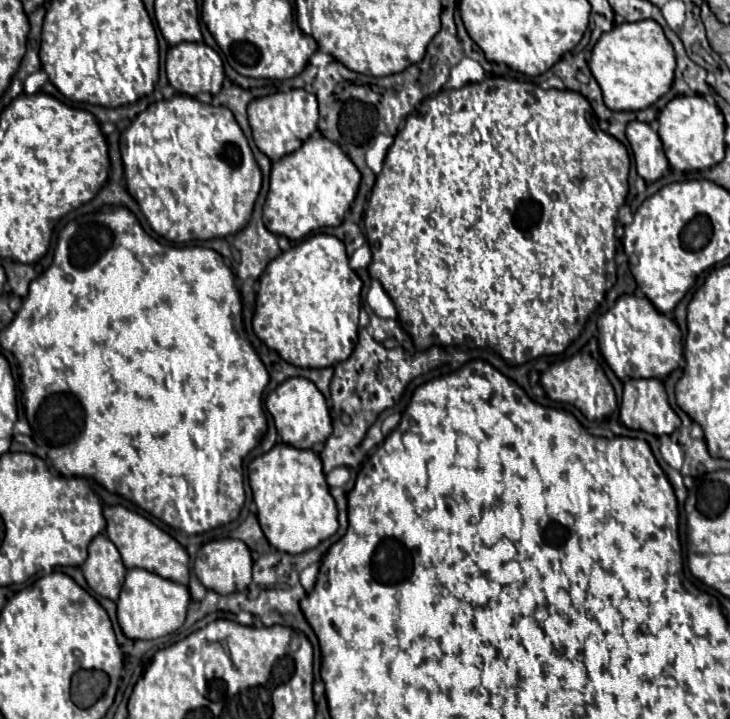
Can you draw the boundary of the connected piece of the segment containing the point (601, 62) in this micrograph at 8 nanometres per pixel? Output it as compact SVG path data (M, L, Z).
M655 20L623 22L599 38L589 68L603 90L609 110L643 110L669 92L675 72L675 52Z

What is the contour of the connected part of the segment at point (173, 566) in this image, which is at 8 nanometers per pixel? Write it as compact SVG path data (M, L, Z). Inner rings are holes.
M105 506L103 516L107 520L107 538L117 546L123 564L127 568L145 568L165 580L187 584L189 582L189 556L187 550L171 538L167 532L157 528L151 520L145 516L127 510L125 506Z

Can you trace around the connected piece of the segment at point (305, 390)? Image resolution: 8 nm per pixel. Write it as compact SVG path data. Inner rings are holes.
M307 378L285 380L273 392L269 392L265 406L275 420L281 440L293 448L299 448L299 450L313 448L315 444L325 442L331 434L331 416L329 416L327 402L323 394L317 390L317 386Z

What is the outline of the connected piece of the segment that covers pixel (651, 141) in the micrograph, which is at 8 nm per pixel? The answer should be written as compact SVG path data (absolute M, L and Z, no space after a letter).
M631 122L627 126L627 140L635 156L637 174L645 182L659 180L669 166L659 134L645 122Z

